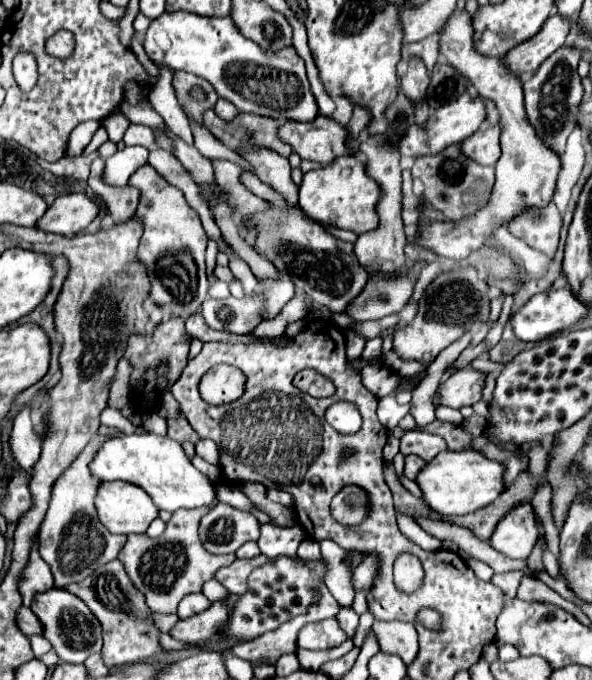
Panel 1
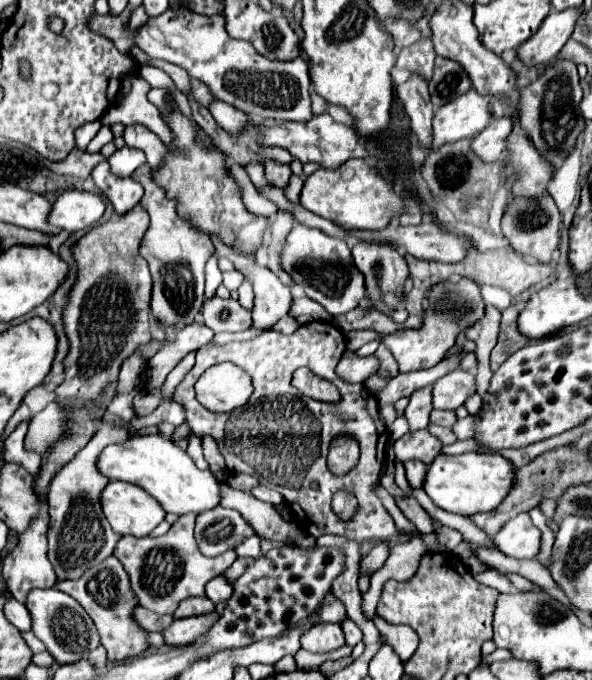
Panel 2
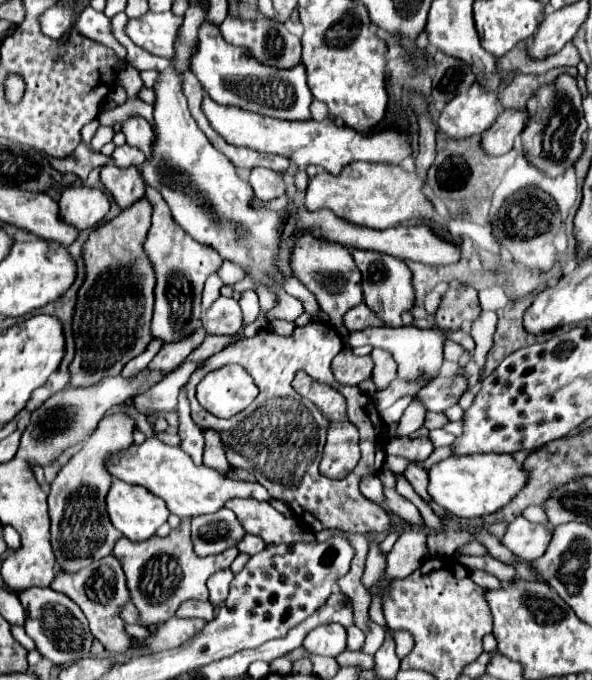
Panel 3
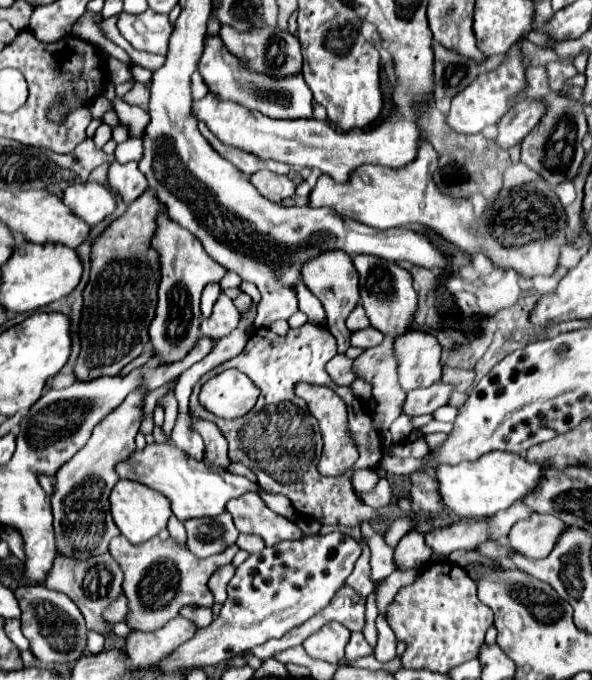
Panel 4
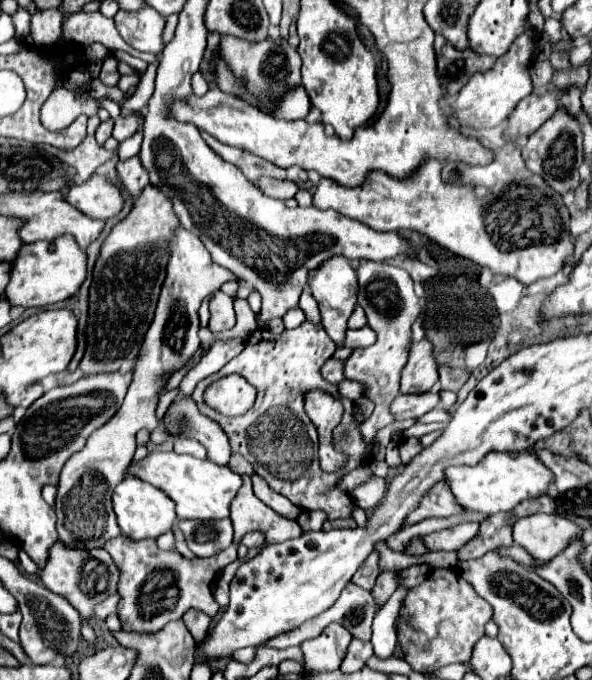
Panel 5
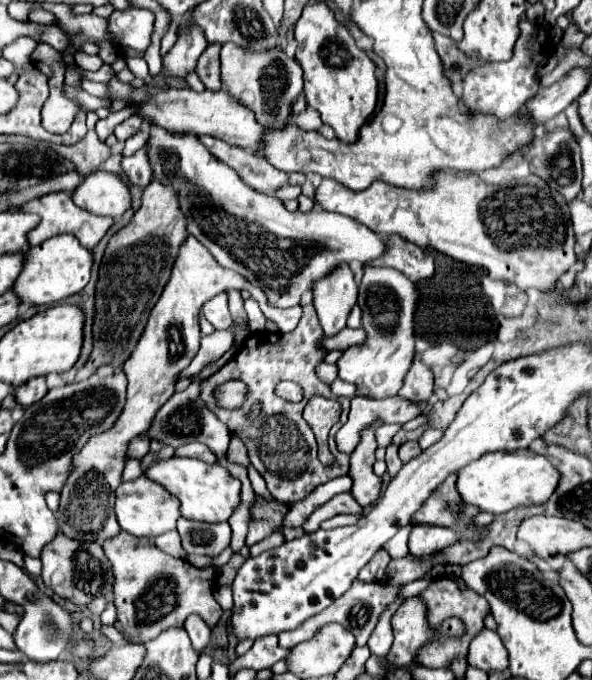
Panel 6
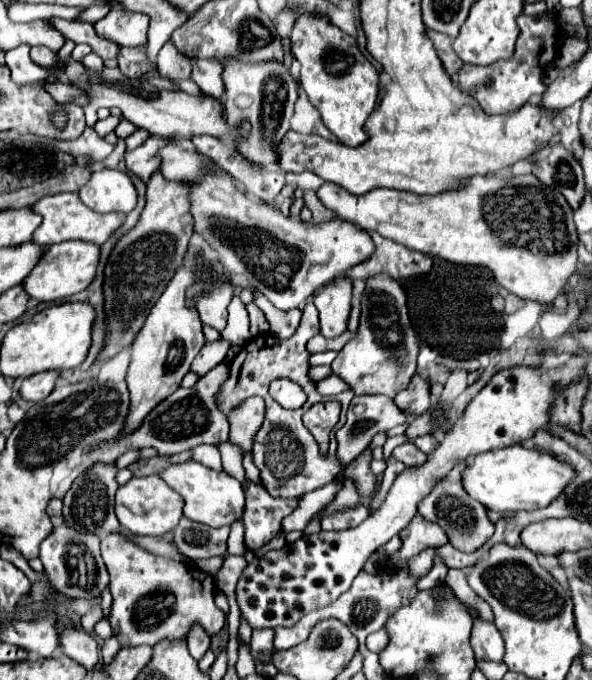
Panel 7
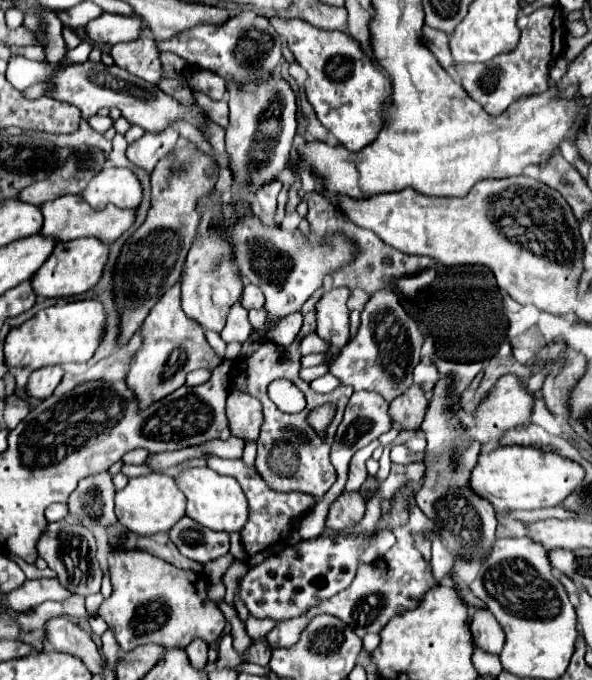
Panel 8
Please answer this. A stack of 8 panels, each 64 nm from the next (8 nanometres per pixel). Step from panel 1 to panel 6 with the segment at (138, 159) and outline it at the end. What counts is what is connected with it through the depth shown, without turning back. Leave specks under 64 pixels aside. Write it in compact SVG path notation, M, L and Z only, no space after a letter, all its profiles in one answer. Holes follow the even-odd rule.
M142 128L140 132L136 132L134 136L130 136L126 142L124 142L124 156L132 156L136 150L140 150L144 144L146 144L146 140L148 140L148 130L146 128Z

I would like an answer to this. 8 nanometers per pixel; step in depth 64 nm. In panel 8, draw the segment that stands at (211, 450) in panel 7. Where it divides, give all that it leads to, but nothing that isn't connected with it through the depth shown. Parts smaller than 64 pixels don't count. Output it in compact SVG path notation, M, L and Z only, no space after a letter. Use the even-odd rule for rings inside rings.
M204 456L206 460L206 466L210 470L216 470L218 474L230 474L234 476L246 498L248 498L248 504L250 504L250 520L246 522L244 530L242 530L242 544L244 544L244 550L248 556L254 556L282 540L288 538L290 530L292 530L292 524L298 516L306 514L310 510L310 506L314 504L314 496L310 494L300 494L300 492L288 492L288 494L280 494L280 492L274 492L270 490L264 480L260 478L260 474L256 470L250 470L244 466L242 460L222 460L218 456Z

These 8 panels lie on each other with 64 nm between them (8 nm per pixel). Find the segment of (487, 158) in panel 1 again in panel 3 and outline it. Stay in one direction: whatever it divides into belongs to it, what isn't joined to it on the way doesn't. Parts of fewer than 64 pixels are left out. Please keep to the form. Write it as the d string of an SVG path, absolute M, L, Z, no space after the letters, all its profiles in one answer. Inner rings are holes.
M504 110L498 120L482 134L482 150L490 156L506 154L514 148L516 136L526 126L526 110Z

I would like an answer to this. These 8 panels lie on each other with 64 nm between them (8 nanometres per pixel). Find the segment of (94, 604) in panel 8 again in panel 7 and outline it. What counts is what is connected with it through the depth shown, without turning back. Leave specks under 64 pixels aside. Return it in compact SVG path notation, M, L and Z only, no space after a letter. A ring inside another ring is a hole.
M98 606L98 608L94 608L94 610L90 610L90 612L86 612L86 614L82 616L82 628L84 628L86 632L92 632L92 630L94 630L94 624L96 624L100 618L102 618L102 610L100 610L100 606Z

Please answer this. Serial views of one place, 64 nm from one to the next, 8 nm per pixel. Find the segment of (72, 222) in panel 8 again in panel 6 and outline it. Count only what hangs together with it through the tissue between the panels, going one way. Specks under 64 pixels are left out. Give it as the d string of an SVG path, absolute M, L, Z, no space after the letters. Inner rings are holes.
M54 192L54 194L46 194L46 196L40 196L40 198L34 198L26 204L22 204L22 208L8 208L8 212L30 212L30 214L38 214L40 216L40 222L36 228L32 228L26 236L28 236L28 244L30 246L36 246L52 236L58 236L58 234L74 234L80 244L84 248L94 248L100 238L106 234L106 230L112 226L112 218L104 218L104 216L94 216L94 214L88 214L86 210L78 208L72 198L70 198L70 192Z

